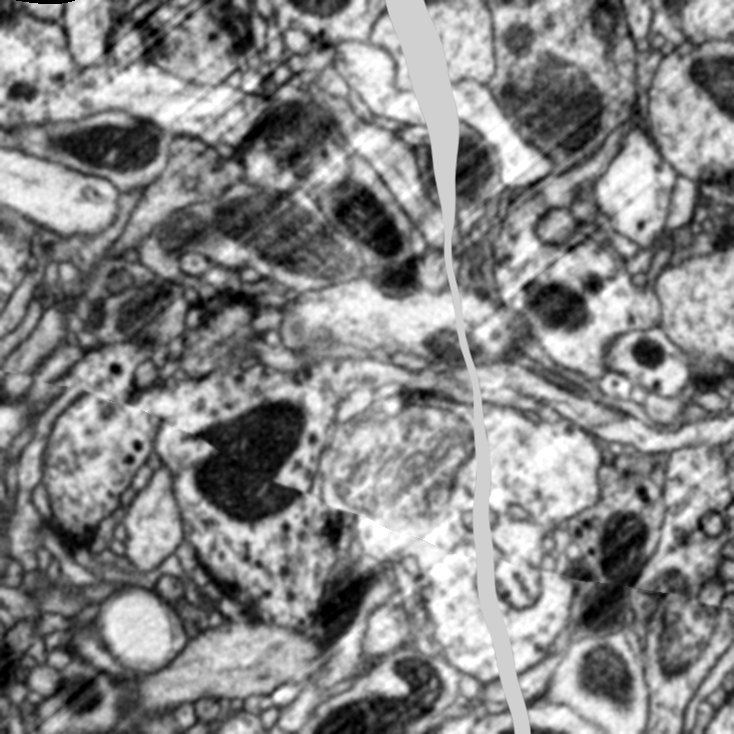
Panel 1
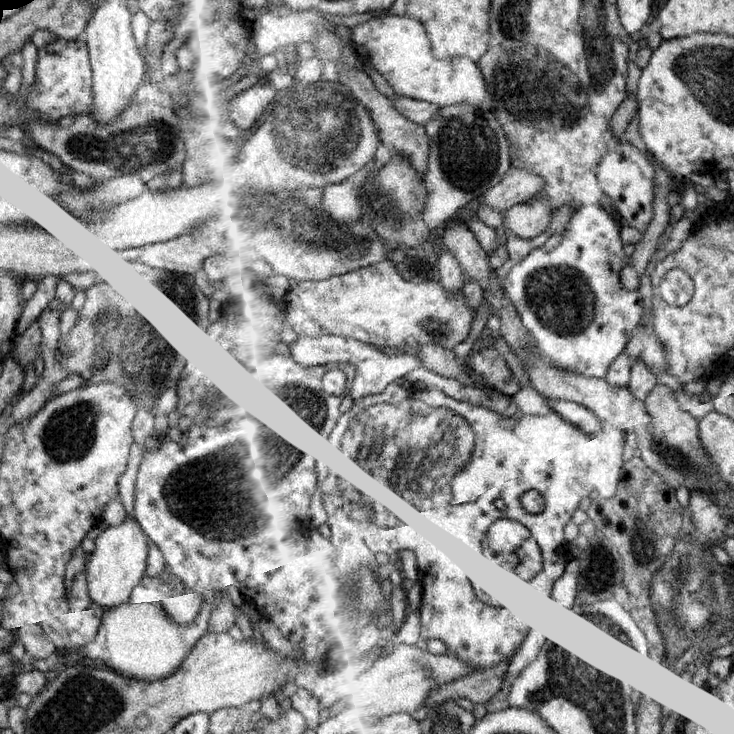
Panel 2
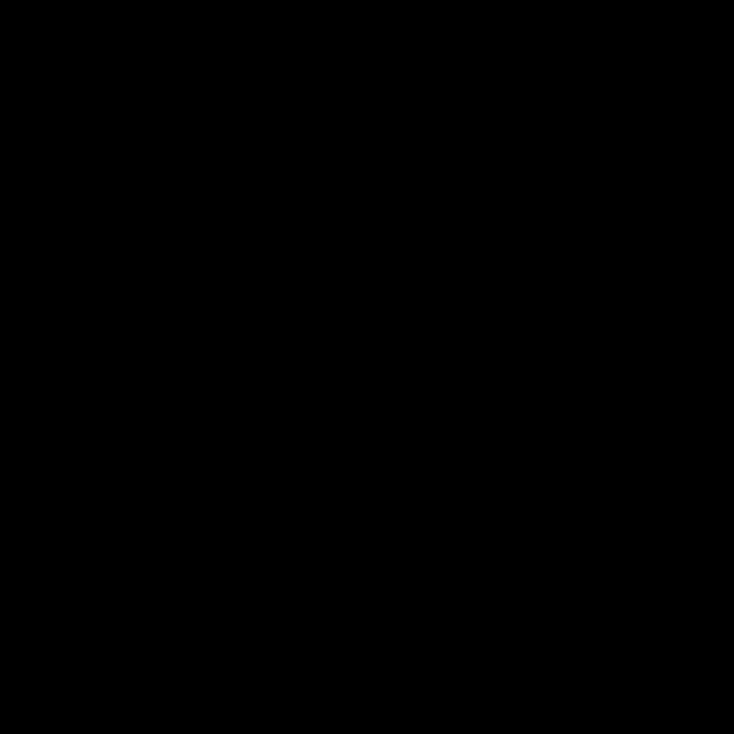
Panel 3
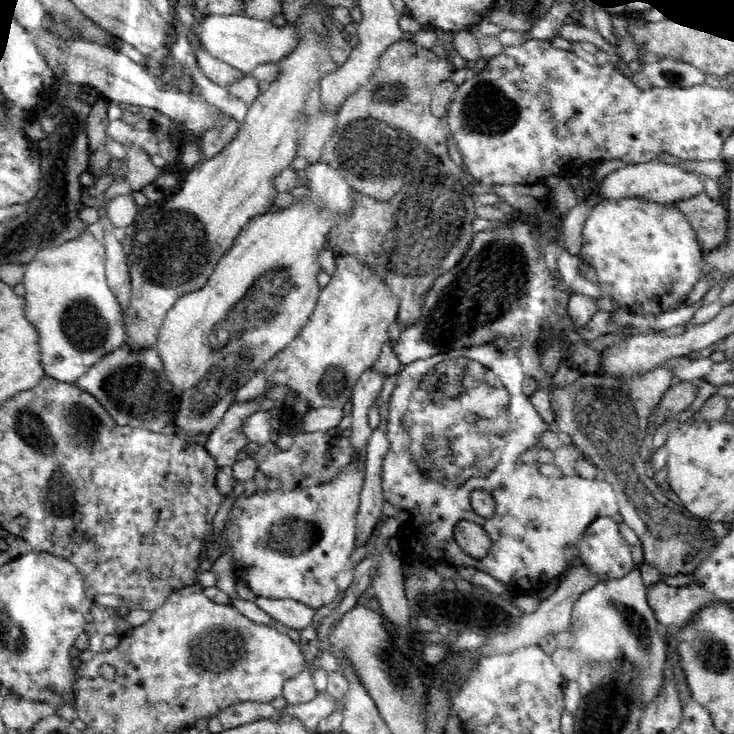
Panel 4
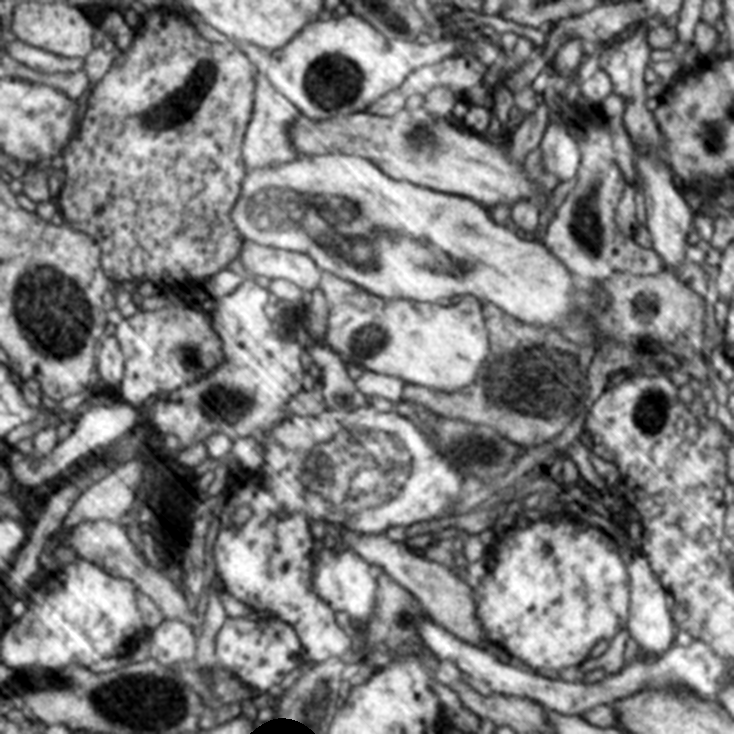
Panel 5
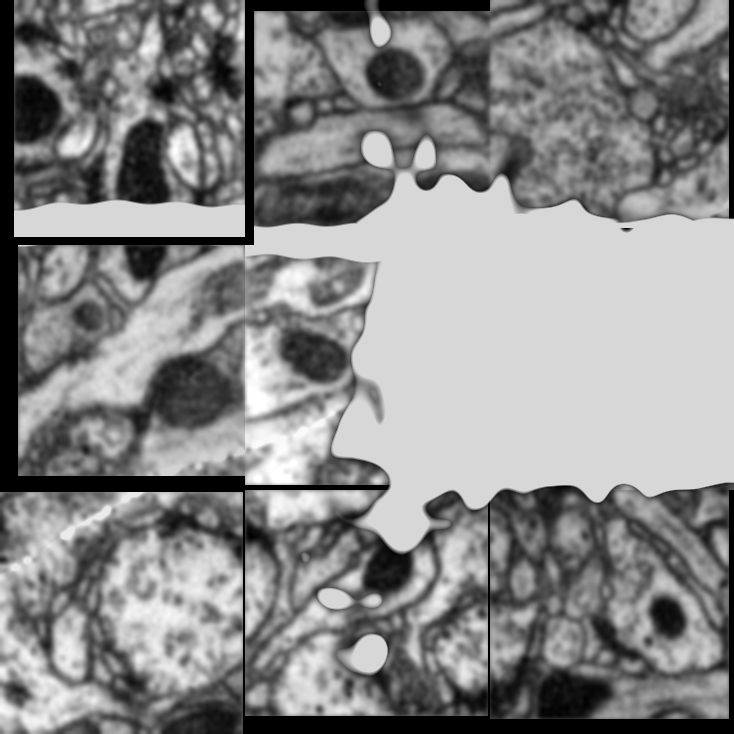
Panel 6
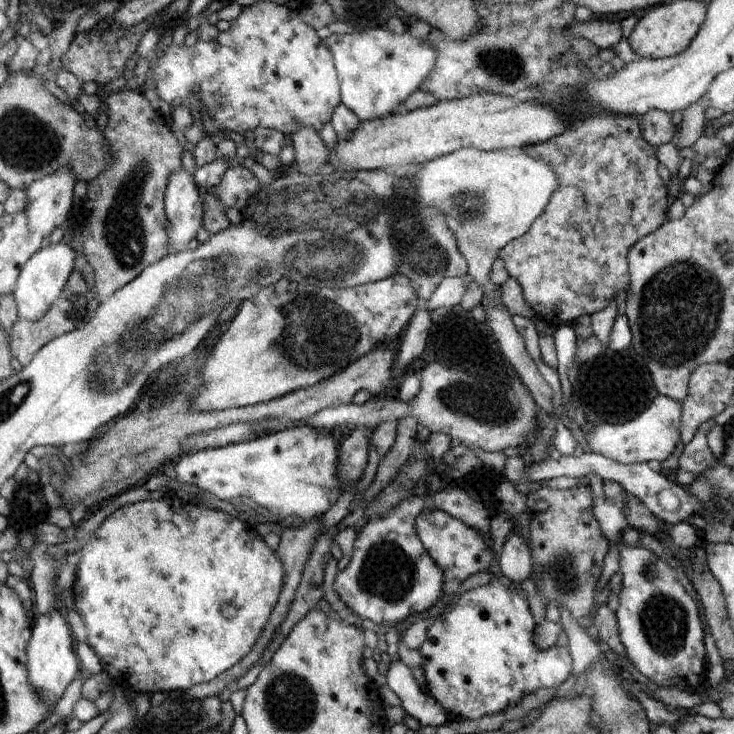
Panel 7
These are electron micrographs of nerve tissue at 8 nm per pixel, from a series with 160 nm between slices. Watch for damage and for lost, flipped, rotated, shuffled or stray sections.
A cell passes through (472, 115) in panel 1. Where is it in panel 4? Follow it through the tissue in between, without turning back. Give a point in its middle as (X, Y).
(79, 320)

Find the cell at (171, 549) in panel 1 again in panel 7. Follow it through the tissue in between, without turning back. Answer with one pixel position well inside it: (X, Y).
(52, 661)

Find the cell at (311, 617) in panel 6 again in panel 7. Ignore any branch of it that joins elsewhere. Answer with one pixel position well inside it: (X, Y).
(391, 577)

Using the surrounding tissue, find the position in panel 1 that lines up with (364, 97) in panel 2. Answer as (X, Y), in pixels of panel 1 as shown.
(342, 113)

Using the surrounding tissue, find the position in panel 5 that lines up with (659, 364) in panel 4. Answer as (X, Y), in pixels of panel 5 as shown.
(459, 645)

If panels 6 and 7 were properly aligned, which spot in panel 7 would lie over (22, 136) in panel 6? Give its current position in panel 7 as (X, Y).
(17, 163)

